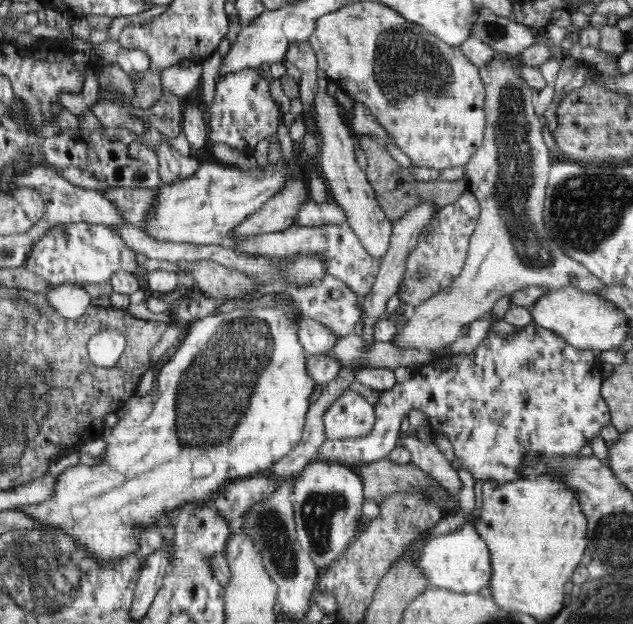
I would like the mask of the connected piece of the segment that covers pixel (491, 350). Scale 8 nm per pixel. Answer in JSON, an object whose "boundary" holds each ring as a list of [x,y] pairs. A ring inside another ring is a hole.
{"boundary":[[[530,323],[526,326],[519,327],[517,331],[510,333],[508,336],[500,337],[494,332],[489,332],[487,337],[482,340],[482,344],[478,348],[474,348],[474,352],[460,353],[453,355],[452,358],[442,358],[436,364],[427,364],[414,370],[412,376],[408,380],[396,383],[392,390],[381,392],[380,401],[375,405],[376,424],[368,436],[348,438],[348,439],[326,439],[324,444],[319,448],[318,462],[328,462],[329,464],[344,465],[345,467],[356,468],[362,464],[370,464],[370,462],[378,462],[382,458],[389,457],[389,453],[394,450],[396,440],[399,438],[399,428],[402,419],[409,417],[410,411],[422,411],[429,421],[429,427],[432,433],[442,433],[449,438],[455,451],[455,464],[471,472],[476,484],[482,485],[484,481],[492,484],[502,484],[510,481],[517,481],[522,478],[519,473],[522,468],[522,462],[528,454],[534,454],[537,458],[554,458],[554,456],[576,456],[580,454],[582,446],[588,445],[592,437],[601,437],[601,432],[607,426],[611,425],[611,415],[602,397],[602,376],[601,361],[597,357],[597,353],[591,350],[580,350],[570,346],[563,338],[554,334],[547,328],[542,328],[536,323]]]}

